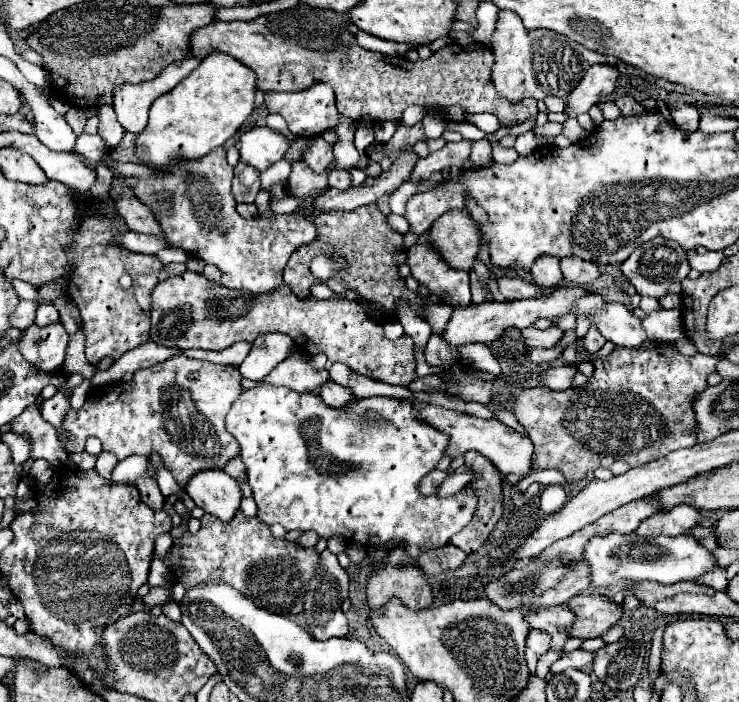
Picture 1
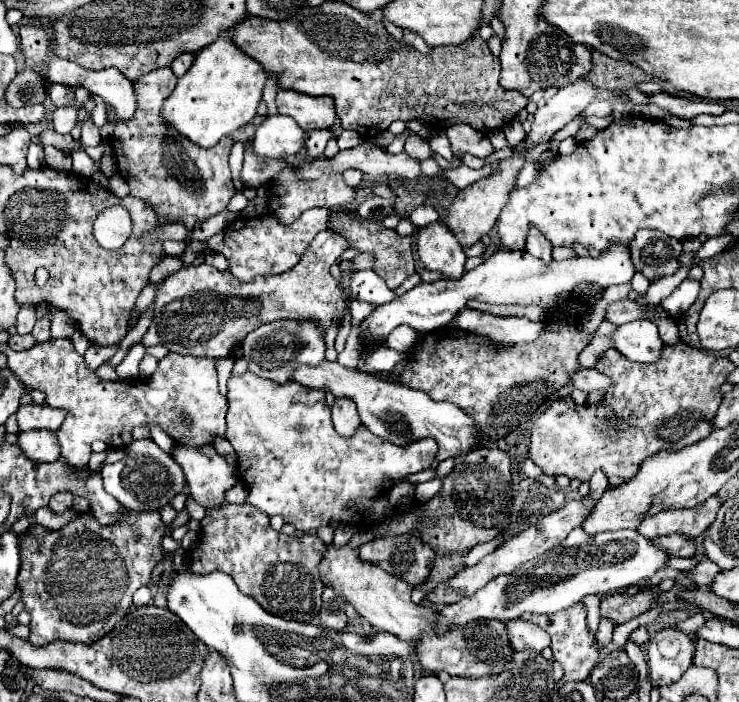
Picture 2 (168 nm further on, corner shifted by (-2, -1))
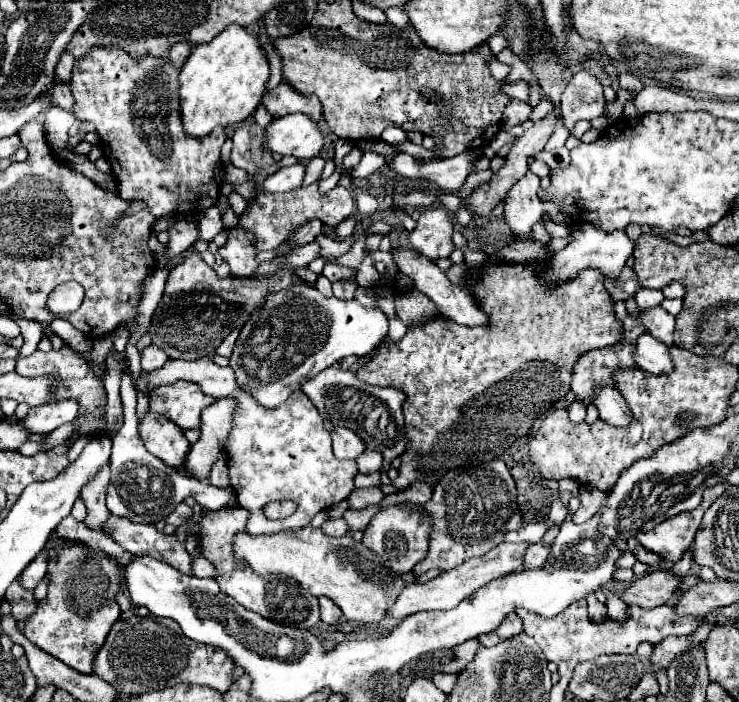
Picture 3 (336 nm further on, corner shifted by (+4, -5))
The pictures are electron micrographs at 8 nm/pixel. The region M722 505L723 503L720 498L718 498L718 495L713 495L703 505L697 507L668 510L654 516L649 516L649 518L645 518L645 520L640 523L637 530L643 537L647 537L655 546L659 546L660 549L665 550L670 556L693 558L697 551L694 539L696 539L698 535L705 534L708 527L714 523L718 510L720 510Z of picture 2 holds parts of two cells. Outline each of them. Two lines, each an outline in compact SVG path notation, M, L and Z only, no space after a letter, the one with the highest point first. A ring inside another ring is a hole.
M713 495L697 507L668 510L649 516L640 523L637 530L648 540L673 534L684 534L684 537L694 540L698 535L705 534L708 527L714 523L722 505L718 495Z
M673 534L651 539L655 546L659 546L670 556L678 558L693 558L696 553L696 542L684 534Z

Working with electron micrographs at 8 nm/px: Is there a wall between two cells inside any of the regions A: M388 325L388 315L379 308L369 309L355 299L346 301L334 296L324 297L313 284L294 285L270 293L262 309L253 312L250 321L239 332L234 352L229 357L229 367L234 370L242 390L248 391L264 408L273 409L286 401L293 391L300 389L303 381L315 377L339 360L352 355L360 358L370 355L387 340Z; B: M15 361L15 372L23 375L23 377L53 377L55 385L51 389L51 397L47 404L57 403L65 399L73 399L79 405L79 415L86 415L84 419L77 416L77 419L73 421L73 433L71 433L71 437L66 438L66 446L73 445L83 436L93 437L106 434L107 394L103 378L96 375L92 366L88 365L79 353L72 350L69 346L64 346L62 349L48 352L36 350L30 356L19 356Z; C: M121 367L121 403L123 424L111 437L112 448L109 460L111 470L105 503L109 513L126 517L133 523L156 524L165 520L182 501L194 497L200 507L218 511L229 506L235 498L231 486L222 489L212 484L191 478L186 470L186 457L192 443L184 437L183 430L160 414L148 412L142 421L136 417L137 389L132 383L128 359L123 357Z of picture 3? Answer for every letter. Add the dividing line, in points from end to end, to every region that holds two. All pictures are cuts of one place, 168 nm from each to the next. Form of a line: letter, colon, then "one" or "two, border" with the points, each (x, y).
A: one
B: one
C: two, border (139, 421), (137, 427), (138, 435), (144, 447), (165, 464), (187, 474)

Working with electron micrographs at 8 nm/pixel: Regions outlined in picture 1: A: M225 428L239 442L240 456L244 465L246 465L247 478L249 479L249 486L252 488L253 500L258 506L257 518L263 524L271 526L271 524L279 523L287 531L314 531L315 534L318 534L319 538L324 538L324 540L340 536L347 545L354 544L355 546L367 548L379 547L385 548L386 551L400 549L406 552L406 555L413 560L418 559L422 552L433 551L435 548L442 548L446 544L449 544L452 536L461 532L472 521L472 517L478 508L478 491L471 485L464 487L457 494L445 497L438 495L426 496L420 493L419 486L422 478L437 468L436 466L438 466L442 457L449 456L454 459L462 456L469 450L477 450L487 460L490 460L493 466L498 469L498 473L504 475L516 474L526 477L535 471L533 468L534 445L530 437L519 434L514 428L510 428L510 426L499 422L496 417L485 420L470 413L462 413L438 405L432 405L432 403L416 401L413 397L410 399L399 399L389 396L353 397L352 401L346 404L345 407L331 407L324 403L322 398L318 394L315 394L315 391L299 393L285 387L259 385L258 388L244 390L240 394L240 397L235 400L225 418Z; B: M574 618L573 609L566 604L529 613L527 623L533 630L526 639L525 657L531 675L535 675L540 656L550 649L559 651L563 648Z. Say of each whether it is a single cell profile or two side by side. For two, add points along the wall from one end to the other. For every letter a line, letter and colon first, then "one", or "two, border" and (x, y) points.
A: two, border (409, 399), (415, 412), (421, 419), (446, 434), (445, 455)
B: two, border (533, 629), (545, 631), (550, 636), (551, 648)

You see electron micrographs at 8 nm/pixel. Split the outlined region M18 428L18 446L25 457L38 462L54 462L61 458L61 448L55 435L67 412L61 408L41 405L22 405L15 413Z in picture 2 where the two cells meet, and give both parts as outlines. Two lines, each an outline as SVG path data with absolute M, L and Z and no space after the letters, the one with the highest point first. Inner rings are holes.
M22 405L15 413L20 432L47 429L56 432L64 422L67 412L61 408L41 405Z
M47 429L23 431L18 434L18 446L25 457L38 462L54 462L61 458L61 448L55 432Z

